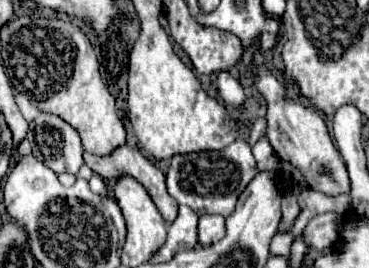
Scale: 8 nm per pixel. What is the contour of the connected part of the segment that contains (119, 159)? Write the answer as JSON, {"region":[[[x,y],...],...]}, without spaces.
{"region":[[[128,145],[118,147],[110,157],[98,157],[92,153],[84,153],[84,163],[98,173],[104,179],[116,179],[118,175],[130,175],[138,179],[144,189],[150,193],[152,201],[156,203],[160,215],[170,225],[178,215],[178,203],[168,195],[164,173],[150,163],[138,149],[132,149]]]}

